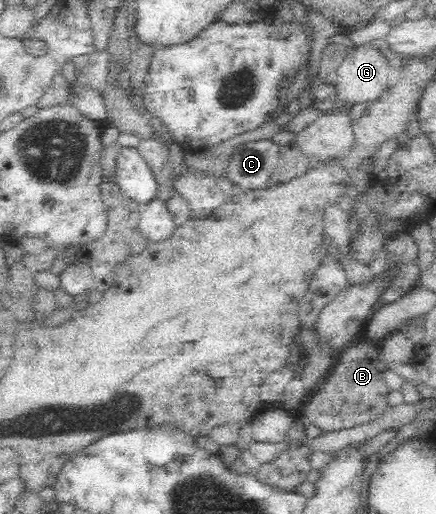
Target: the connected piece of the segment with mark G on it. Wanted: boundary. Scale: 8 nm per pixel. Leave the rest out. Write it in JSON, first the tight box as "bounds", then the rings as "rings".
{"bounds":[335,45,389,103],"rings":[[[355,45],[346,54],[335,72],[340,78],[336,83],[338,103],[370,103],[385,93],[389,83],[389,61],[375,45]]]}

